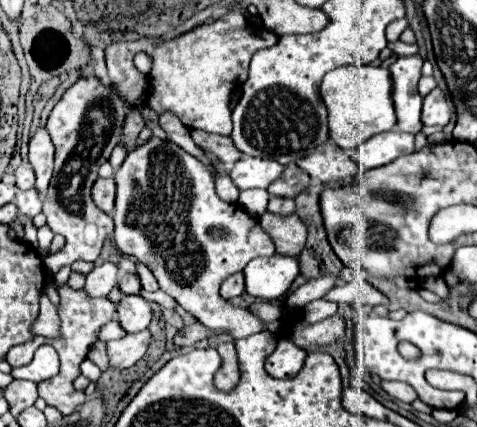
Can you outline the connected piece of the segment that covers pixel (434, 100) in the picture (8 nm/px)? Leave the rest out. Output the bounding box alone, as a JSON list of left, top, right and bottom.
[422,86,456,126]

